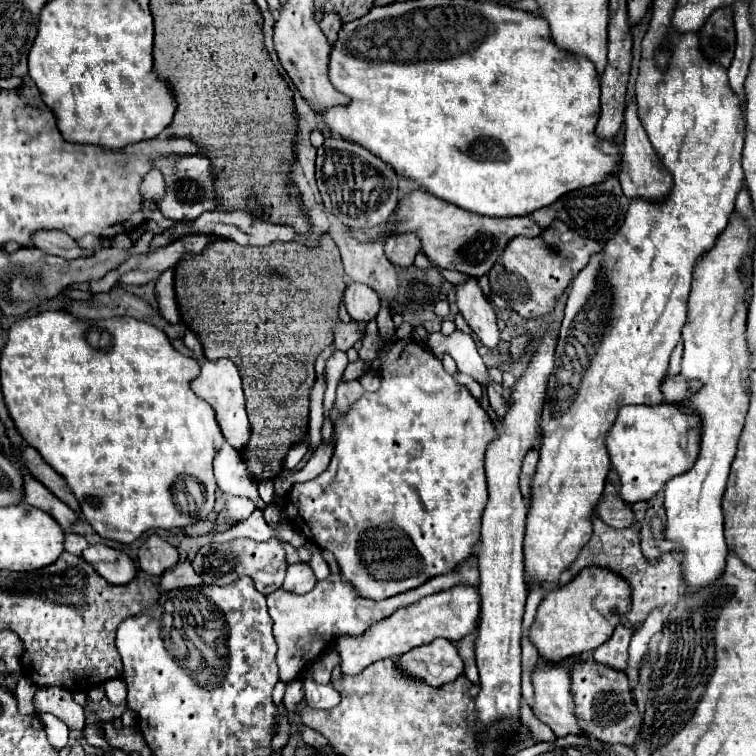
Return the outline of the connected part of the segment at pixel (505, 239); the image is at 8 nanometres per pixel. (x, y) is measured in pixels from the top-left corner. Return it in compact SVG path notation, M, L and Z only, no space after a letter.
M414 190L400 200L396 208L396 234L414 232L422 240L422 252L438 266L458 270L480 278L492 270L506 244L516 236L540 236L542 228L528 216L524 218L488 218L442 202L424 190Z

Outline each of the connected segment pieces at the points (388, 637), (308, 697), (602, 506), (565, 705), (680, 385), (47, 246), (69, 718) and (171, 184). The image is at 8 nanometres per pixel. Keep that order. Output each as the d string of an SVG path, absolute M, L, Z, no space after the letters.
M458 586L440 594L432 594L428 598L422 598L420 602L396 610L392 616L372 624L364 634L360 636L338 636L334 642L334 650L340 656L340 670L342 674L354 676L360 674L364 668L378 660L386 658L398 658L400 654L406 654L408 650L428 644L436 638L446 638L452 642L462 640L464 636L472 634L476 630L476 620L480 612L480 594L472 586Z
M310 674L304 676L304 700L310 708L334 708L340 702L340 694L330 684L316 684Z
M614 470L608 474L604 496L596 508L596 514L612 528L630 528L636 524L632 506L620 498L620 478Z
M544 662L532 670L530 678L534 686L534 716L548 724L556 736L582 734L572 706L568 668Z
M676 374L676 376L666 376L660 388L666 402L684 402L690 394L700 390L700 382L688 380L682 374Z
M38 232L34 234L34 246L42 248L48 254L62 256L62 258L90 258L94 252L84 250L78 246L74 238L70 238L64 232Z
M38 688L34 696L38 712L50 712L58 716L70 730L82 730L85 716L83 708L74 702L73 695L64 688Z
M170 156L170 158L156 158L156 168L162 170L166 178L166 196L164 200L156 202L160 212L166 218L174 220L196 220L202 212L216 210L216 192L214 192L214 170L212 162L206 156Z

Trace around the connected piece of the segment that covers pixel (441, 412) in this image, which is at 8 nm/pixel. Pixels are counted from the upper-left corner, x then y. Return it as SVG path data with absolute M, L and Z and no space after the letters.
M410 338L398 340L392 346L392 350L388 350L388 354L380 354L380 358L382 358L380 390L374 394L366 392L358 402L354 402L354 406L348 410L348 414L342 416L334 424L336 446L334 446L334 456L332 456L328 470L322 472L314 480L294 484L288 494L288 500L284 504L288 520L296 520L296 528L300 532L304 532L304 536L310 542L334 552L344 580L350 582L364 598L370 598L370 600L384 600L384 598L396 596L400 592L414 590L416 586L422 586L424 582L428 582L434 576L442 576L442 574L456 570L468 556L474 554L474 546L480 540L480 518L482 518L482 512L484 512L484 506L488 500L486 476L484 476L484 452L486 452L488 444L494 438L498 438L498 430L494 428L490 416L482 410L478 400L472 398L468 388L460 386L450 374L446 374L446 370L442 368L442 362L432 352L428 352L426 346L420 346L420 344L412 342Z

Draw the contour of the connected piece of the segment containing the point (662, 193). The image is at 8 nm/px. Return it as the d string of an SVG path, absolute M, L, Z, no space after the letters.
M628 104L624 112L624 124L626 124L626 136L624 136L624 168L618 174L618 180L622 184L622 192L626 198L644 198L648 202L660 202L670 194L672 190L672 176L660 162L656 150L650 144L650 138L646 130L640 124L640 118L636 114L636 104Z

